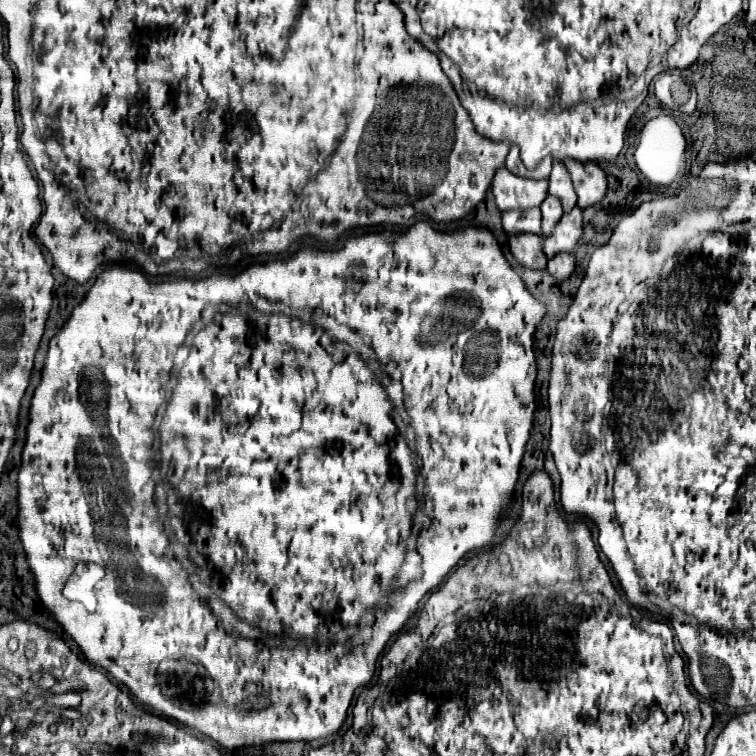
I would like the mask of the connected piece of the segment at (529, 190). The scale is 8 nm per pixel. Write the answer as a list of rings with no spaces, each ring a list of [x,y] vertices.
[[[500,168],[492,178],[492,194],[500,212],[534,208],[548,196],[548,180],[524,180],[508,172],[508,168]]]

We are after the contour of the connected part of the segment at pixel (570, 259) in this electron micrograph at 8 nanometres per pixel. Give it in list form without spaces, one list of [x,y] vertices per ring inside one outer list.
[[[560,252],[560,254],[556,254],[552,260],[548,260],[548,266],[546,266],[546,270],[548,270],[558,282],[568,280],[568,278],[572,276],[574,268],[576,268],[576,258],[574,258],[572,252]]]

